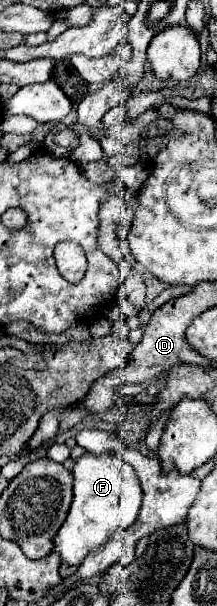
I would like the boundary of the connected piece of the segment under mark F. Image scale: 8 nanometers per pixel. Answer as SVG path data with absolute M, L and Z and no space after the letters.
M83 453L71 471L73 475L73 501L69 515L57 531L53 543L55 551L67 565L79 565L87 553L101 547L113 533L133 525L141 507L141 487L135 469L117 453Z

